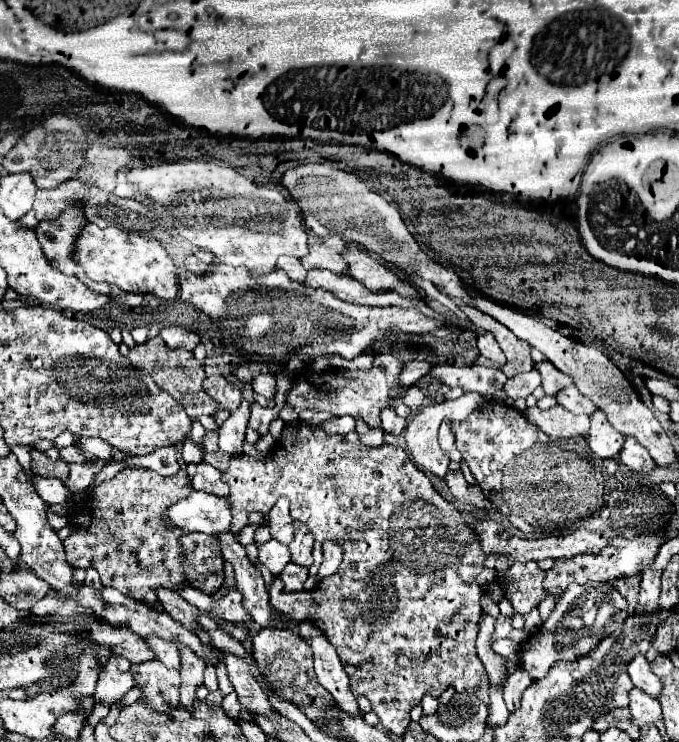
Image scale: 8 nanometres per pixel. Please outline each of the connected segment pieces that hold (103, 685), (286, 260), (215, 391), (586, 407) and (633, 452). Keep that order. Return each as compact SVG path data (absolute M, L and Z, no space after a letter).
M112 656L100 676L94 690L94 702L96 704L112 704L118 698L122 698L130 688L134 688L134 676L130 672L130 662L120 656Z
M280 256L280 258L278 258L278 268L282 268L282 270L284 270L292 280L296 280L296 282L304 282L304 278L306 278L306 270L304 270L304 266L300 264L298 258Z
M210 366L210 370L206 370L204 390L206 390L214 400L218 400L222 408L236 410L236 408L240 406L240 400L242 400L240 388L234 386L226 376L220 374L218 366Z
M570 386L562 390L562 394L556 394L556 402L572 414L594 414L598 410L598 406L594 406L594 402L590 402L576 386Z
M626 438L620 460L622 460L622 464L626 464L636 474L650 474L656 468L648 450L644 450L634 438Z

